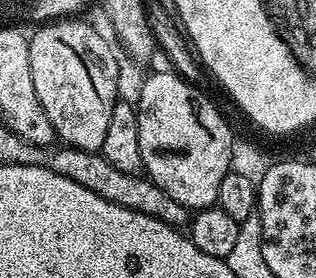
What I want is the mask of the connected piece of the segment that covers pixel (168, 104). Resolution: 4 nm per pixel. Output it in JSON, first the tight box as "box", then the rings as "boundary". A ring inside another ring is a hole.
{"box":[137,70,237,209],"boundary":[[[174,70],[159,71],[156,75],[147,75],[141,89],[141,99],[137,106],[139,120],[139,140],[141,141],[141,161],[146,178],[152,181],[173,201],[185,205],[188,209],[206,209],[218,204],[217,191],[221,189],[221,181],[225,181],[231,170],[231,150],[237,138],[231,132],[223,115],[202,95],[198,86],[183,79]]]}

